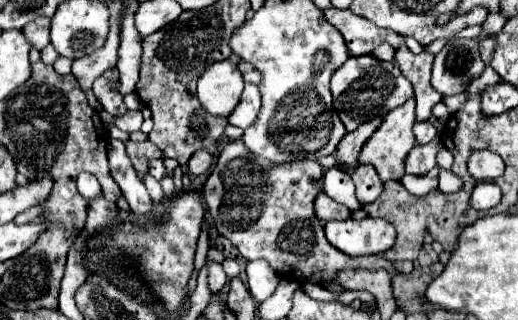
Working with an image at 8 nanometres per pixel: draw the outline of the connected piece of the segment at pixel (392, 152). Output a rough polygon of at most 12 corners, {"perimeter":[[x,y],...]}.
{"perimeter":[[415,100],[385,116],[361,148],[383,182],[405,176]]}

